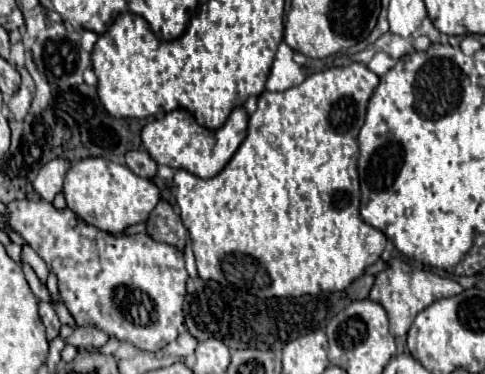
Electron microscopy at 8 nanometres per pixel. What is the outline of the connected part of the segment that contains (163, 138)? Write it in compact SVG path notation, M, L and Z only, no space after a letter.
M236 107L220 129L206 129L198 125L196 119L186 109L176 109L168 113L164 119L148 123L142 129L142 143L158 165L168 165L172 169L186 169L192 175L208 179L218 175L224 169L224 165L232 159L240 143L246 139L246 129L248 129L248 113L244 107Z

